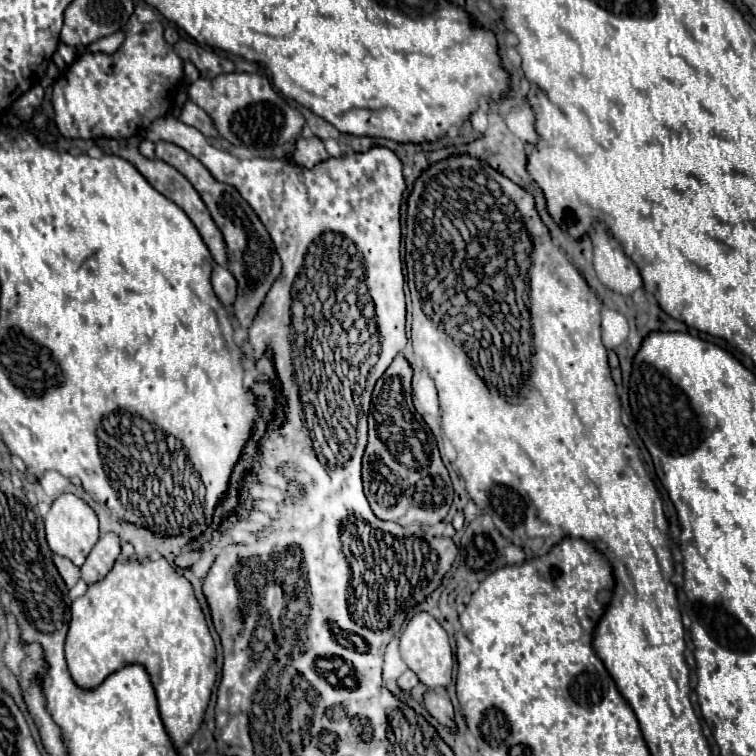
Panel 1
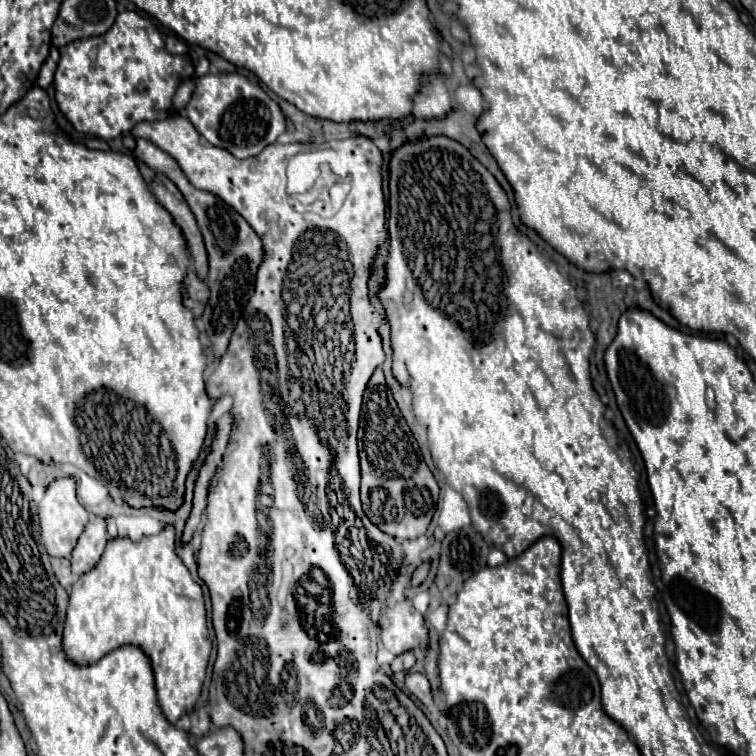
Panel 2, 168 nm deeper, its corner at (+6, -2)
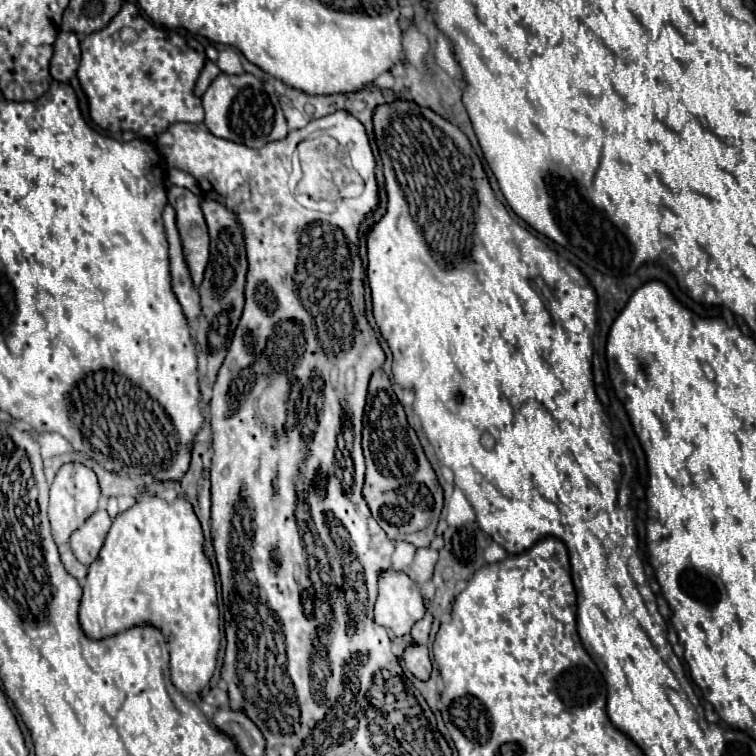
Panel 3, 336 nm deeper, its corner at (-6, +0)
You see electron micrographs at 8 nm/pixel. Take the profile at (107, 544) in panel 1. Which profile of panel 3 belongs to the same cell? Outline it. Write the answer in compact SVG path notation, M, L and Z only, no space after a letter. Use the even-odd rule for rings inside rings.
M100 506L86 522L84 526L80 526L72 538L70 538L70 548L72 552L76 554L76 558L90 566L94 562L94 558L98 556L102 544L104 544L104 538L110 530L110 524L112 524L112 518L108 516L106 508Z

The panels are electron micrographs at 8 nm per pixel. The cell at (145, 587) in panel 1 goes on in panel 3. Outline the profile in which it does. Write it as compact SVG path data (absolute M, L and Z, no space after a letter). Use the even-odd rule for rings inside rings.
M142 492L134 506L112 520L98 558L88 566L88 580L80 602L80 624L84 632L96 640L140 624L160 628L170 636L172 684L184 694L196 694L210 682L216 668L216 654L220 648L220 618L216 602L214 572L204 554L204 534L192 504L184 496L166 502L164 498Z

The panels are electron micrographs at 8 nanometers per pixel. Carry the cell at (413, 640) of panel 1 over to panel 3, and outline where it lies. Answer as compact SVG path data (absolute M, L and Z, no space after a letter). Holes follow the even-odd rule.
M382 570L378 582L378 598L374 604L374 618L396 636L410 634L416 620L424 616L424 600L420 588L404 572Z

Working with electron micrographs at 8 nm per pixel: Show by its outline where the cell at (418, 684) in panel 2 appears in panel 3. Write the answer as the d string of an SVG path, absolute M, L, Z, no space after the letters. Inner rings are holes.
M408 644L404 650L404 664L406 668L420 680L426 680L430 676L432 664L428 658L428 648L424 644Z

